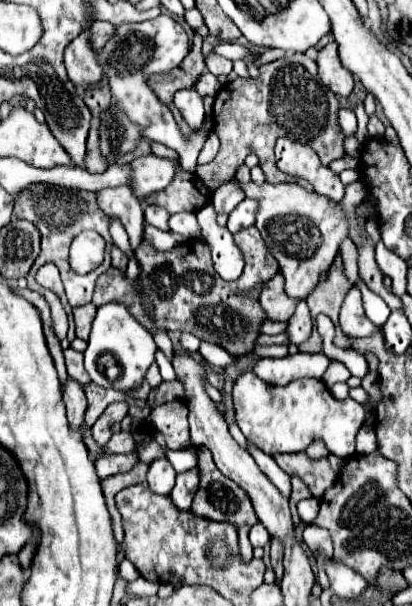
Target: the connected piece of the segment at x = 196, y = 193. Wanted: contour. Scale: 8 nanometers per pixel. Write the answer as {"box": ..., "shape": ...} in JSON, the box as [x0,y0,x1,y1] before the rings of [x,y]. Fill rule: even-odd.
{"box":[148,165,212,213],"shape":[[[180,165],[176,167],[176,177],[168,185],[168,189],[160,191],[156,197],[148,197],[150,205],[164,207],[168,213],[180,213],[180,211],[200,211],[204,205],[208,205],[212,199],[212,191],[202,185],[202,181],[186,173]]]}

